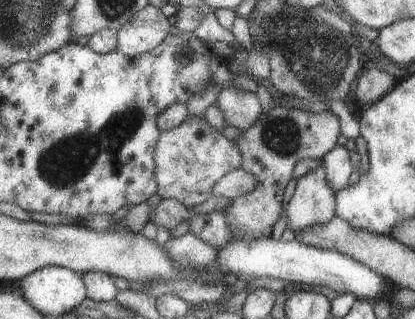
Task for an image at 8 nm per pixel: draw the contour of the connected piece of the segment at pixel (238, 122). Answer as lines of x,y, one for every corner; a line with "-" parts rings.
236,86
222,87
215,105
222,111
228,126
242,131
248,130
263,113
257,95

